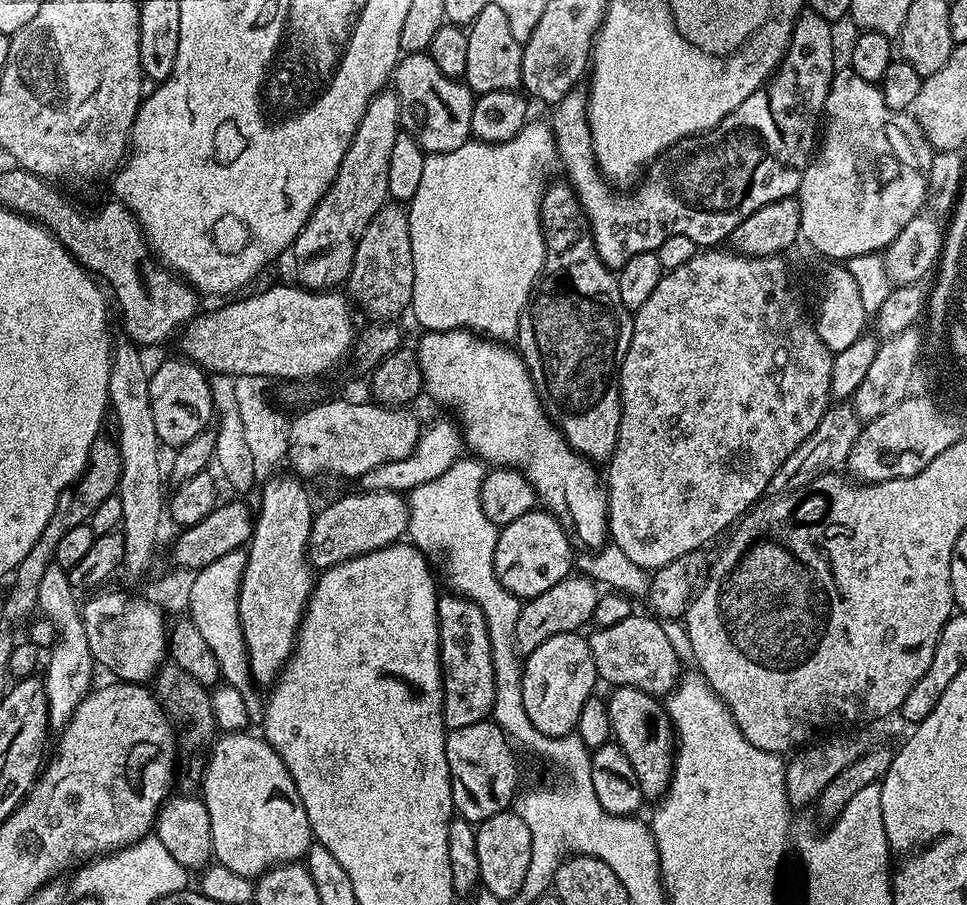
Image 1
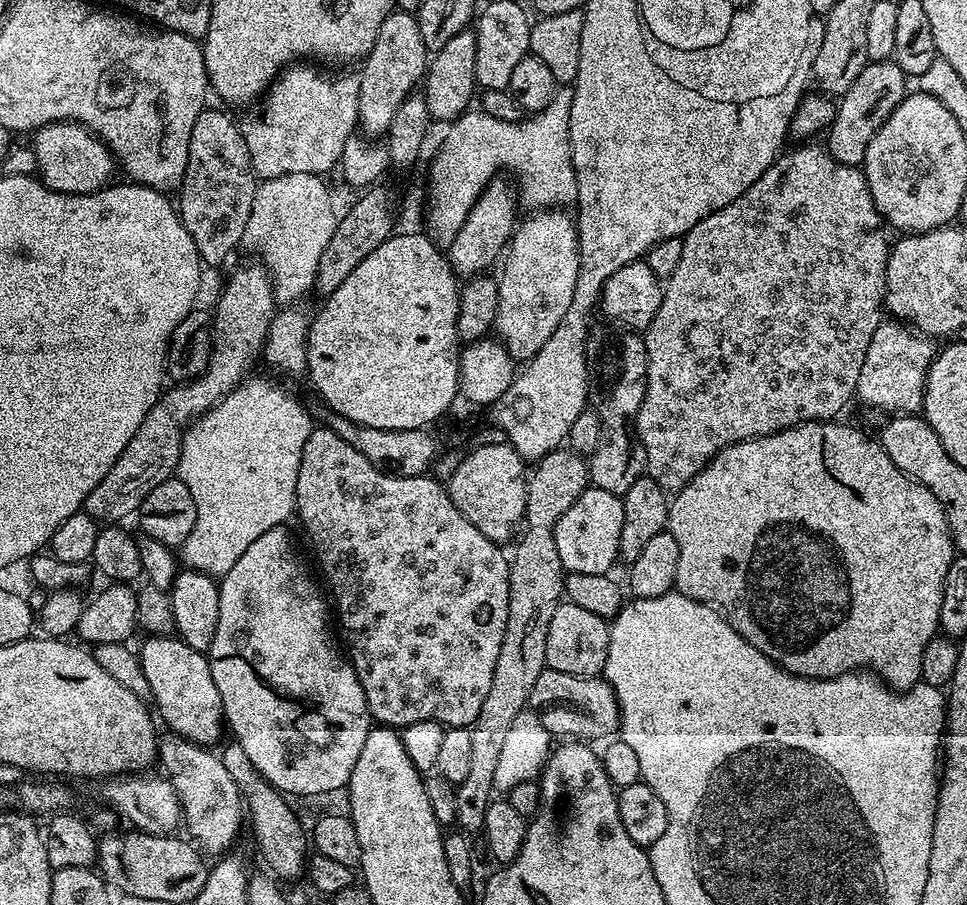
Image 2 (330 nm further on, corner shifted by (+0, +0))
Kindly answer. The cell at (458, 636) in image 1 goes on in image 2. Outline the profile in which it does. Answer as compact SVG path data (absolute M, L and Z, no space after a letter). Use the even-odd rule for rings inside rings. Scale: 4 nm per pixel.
M331 426L313 427L306 446L302 446L302 466L298 466L295 515L304 523L304 532L312 539L312 548L320 559L320 568L332 587L331 599L334 612L340 615L344 636L348 639L346 652L362 682L366 694L368 712L377 725L403 730L414 722L433 720L445 729L467 728L478 718L482 702L490 691L490 678L494 678L494 665L498 662L498 650L502 650L502 634L506 634L508 617L508 562L504 548L482 534L473 522L467 520L448 496L447 487L431 475L398 476L395 472L383 472L371 464L350 442L338 438Z

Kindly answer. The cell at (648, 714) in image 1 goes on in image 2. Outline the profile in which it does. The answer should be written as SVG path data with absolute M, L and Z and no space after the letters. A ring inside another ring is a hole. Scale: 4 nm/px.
M545 667L530 690L528 708L538 714L542 726L556 738L571 738L576 742L597 742L617 735L620 727L620 707L607 680L600 676L562 674L562 670Z

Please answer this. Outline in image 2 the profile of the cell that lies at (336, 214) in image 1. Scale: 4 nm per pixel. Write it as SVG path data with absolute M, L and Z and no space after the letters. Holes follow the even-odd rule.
M393 10L382 22L382 30L378 30L378 38L374 38L374 46L362 61L364 69L358 72L358 102L354 113L360 119L359 131L365 137L383 137L387 133L394 114L398 114L398 106L406 97L413 95L412 88L421 83L428 70L430 53L426 42L422 42L422 30L418 30L415 15L410 12Z

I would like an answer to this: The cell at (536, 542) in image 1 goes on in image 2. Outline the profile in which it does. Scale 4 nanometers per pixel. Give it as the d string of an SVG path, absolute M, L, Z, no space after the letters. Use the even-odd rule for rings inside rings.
M588 487L585 492L562 514L554 530L554 546L558 546L558 558L562 558L565 573L609 575L620 556L622 538L621 497L601 488Z

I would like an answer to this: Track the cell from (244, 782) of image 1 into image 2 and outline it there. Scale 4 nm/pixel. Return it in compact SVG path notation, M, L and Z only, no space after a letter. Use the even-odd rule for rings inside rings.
M149 635L147 639L138 648L138 655L158 716L160 711L159 719L164 719L171 731L187 740L203 746L214 745L212 743L219 738L220 731L225 731L226 721L222 698L218 698L218 686L214 686L207 655L186 646L186 642L175 635Z

